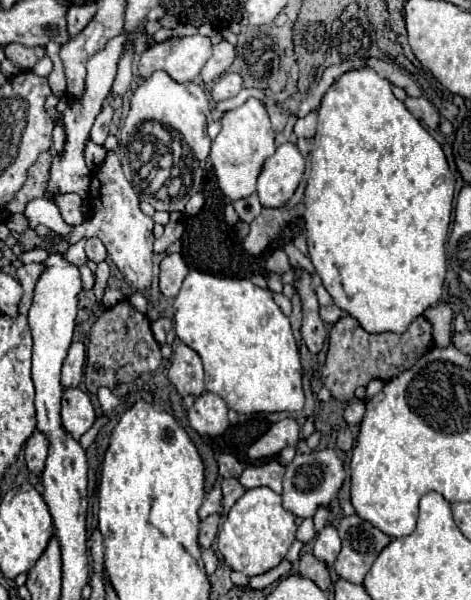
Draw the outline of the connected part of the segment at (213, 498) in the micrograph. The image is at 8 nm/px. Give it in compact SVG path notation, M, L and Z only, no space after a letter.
M215 486L215 488L205 496L203 506L199 508L199 518L201 518L201 520L205 520L207 516L217 514L219 510L221 510L221 488L219 488L219 486Z

